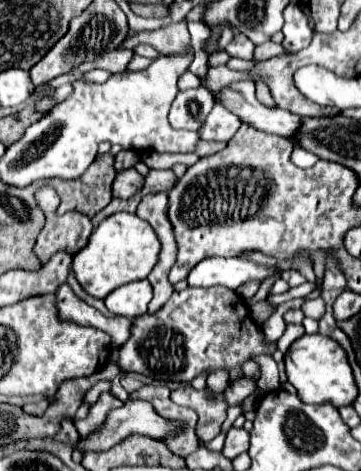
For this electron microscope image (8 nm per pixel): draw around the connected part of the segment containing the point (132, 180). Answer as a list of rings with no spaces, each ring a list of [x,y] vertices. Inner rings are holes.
[[[129,168],[129,170],[123,170],[115,176],[113,180],[113,186],[111,186],[111,192],[113,192],[113,198],[131,198],[135,196],[137,192],[141,192],[143,188],[143,182],[145,178],[135,170],[135,168]]]

